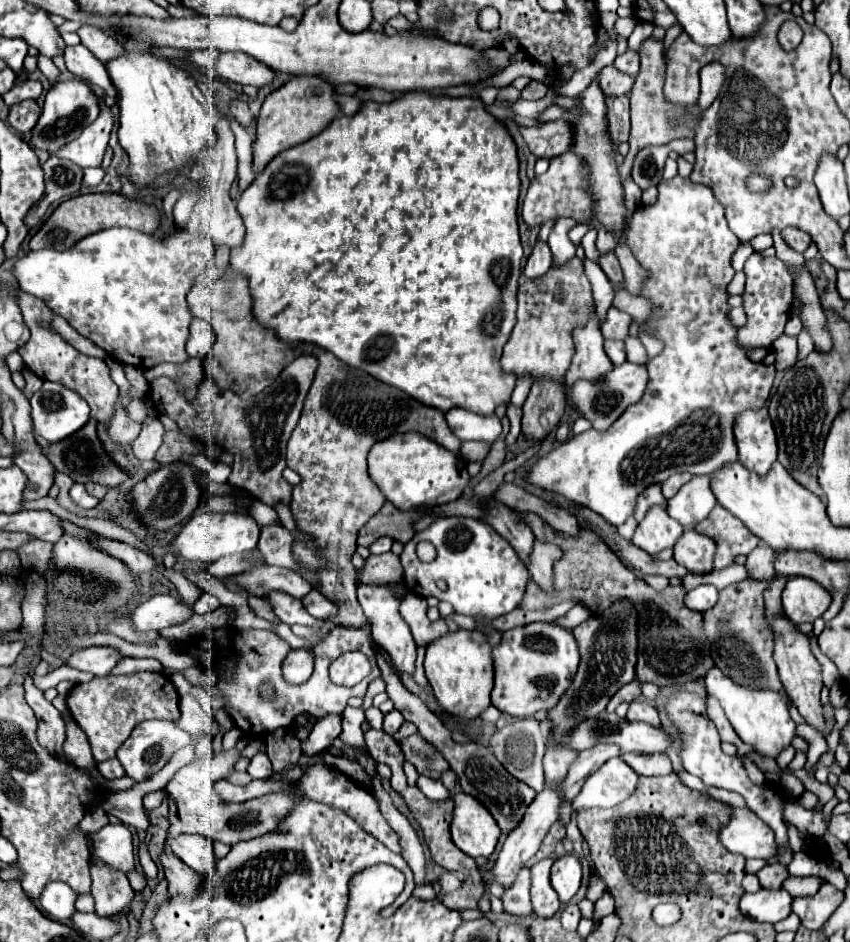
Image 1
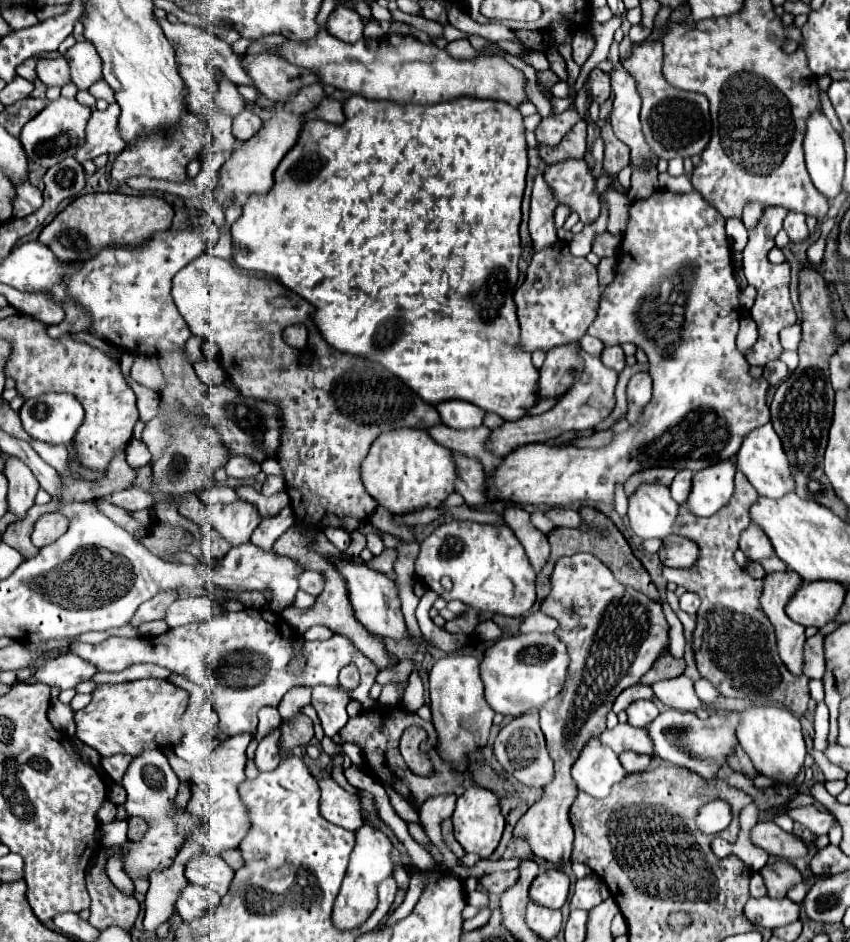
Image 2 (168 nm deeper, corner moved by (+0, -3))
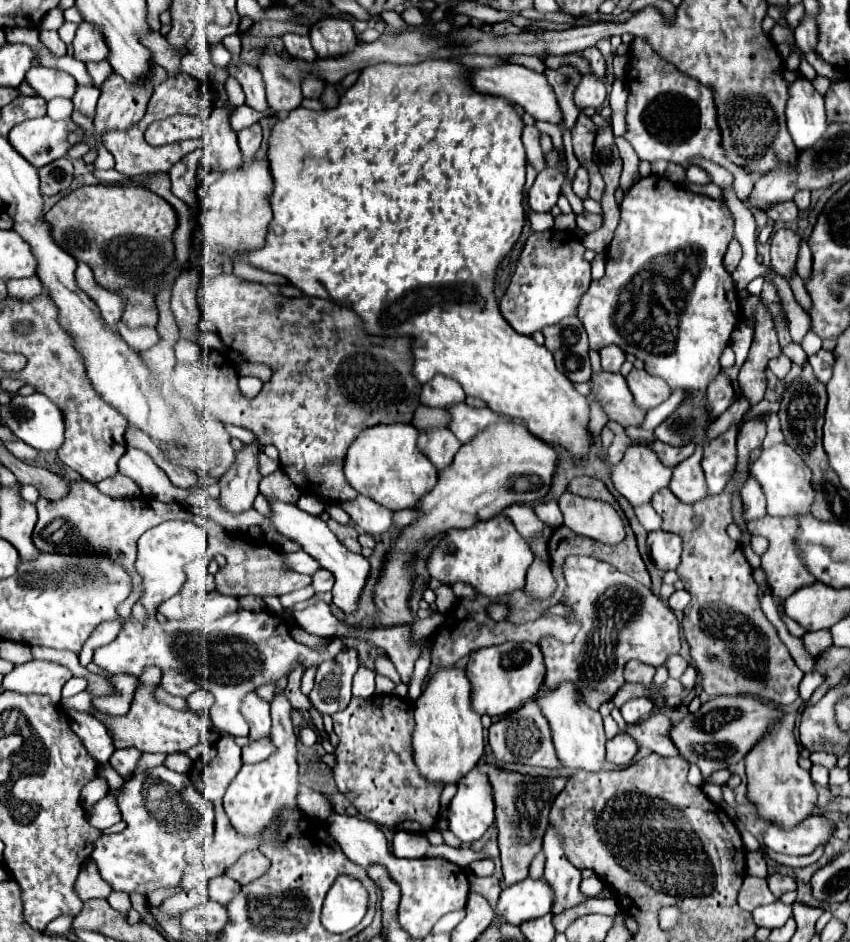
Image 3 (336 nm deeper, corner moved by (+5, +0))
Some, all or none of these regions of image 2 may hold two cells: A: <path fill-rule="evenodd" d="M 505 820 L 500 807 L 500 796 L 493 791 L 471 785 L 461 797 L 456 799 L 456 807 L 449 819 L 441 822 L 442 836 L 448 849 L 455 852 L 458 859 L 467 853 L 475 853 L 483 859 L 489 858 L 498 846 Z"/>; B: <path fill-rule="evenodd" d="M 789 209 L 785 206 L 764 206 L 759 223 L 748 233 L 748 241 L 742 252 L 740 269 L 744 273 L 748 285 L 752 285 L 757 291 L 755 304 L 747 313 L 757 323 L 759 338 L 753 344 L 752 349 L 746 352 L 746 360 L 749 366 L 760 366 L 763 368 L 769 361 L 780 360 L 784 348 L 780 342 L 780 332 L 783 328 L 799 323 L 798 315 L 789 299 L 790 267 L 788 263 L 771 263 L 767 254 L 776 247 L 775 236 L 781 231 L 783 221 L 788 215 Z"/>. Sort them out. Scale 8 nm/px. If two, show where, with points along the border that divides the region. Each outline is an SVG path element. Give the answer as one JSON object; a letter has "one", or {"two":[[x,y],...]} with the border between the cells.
{"A":{"two":[[450,817],[454,838],[465,851]]},"B":"one"}

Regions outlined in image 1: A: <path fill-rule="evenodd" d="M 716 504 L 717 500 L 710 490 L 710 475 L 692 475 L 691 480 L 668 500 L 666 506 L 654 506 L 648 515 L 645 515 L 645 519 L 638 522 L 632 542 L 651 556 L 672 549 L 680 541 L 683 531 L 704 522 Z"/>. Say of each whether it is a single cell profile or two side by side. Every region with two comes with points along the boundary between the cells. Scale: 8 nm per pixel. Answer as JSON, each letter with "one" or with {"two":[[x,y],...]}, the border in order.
{"A":{"two":[[666,506],[665,511],[684,529]]}}

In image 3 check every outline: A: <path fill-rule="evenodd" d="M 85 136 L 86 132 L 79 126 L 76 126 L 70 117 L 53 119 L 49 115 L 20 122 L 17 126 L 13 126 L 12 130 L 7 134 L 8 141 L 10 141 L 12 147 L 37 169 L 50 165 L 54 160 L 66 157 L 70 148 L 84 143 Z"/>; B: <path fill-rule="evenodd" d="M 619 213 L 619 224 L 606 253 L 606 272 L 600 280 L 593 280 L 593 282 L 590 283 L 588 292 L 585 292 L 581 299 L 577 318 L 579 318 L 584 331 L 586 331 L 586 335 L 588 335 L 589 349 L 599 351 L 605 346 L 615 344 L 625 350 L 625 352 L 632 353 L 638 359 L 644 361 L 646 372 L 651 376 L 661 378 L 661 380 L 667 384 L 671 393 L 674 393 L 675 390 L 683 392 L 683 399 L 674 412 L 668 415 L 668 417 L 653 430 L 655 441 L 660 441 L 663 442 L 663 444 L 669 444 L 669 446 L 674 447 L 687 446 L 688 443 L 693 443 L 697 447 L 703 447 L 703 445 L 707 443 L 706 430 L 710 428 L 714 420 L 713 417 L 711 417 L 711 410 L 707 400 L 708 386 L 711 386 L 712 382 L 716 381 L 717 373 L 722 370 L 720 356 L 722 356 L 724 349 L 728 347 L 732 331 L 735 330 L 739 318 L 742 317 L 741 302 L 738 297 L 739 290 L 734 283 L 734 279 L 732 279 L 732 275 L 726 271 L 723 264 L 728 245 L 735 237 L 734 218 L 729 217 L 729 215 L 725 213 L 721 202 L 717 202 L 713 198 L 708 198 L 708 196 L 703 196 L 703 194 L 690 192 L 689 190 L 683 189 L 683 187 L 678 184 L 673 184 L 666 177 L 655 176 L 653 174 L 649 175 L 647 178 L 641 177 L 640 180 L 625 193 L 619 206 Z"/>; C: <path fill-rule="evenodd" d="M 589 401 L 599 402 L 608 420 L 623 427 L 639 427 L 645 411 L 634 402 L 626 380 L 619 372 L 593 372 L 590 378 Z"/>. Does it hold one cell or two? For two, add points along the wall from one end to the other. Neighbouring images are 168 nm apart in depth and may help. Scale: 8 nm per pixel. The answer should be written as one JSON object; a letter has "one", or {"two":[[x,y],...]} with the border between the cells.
{"A":"one","B":"one","C":"one"}

